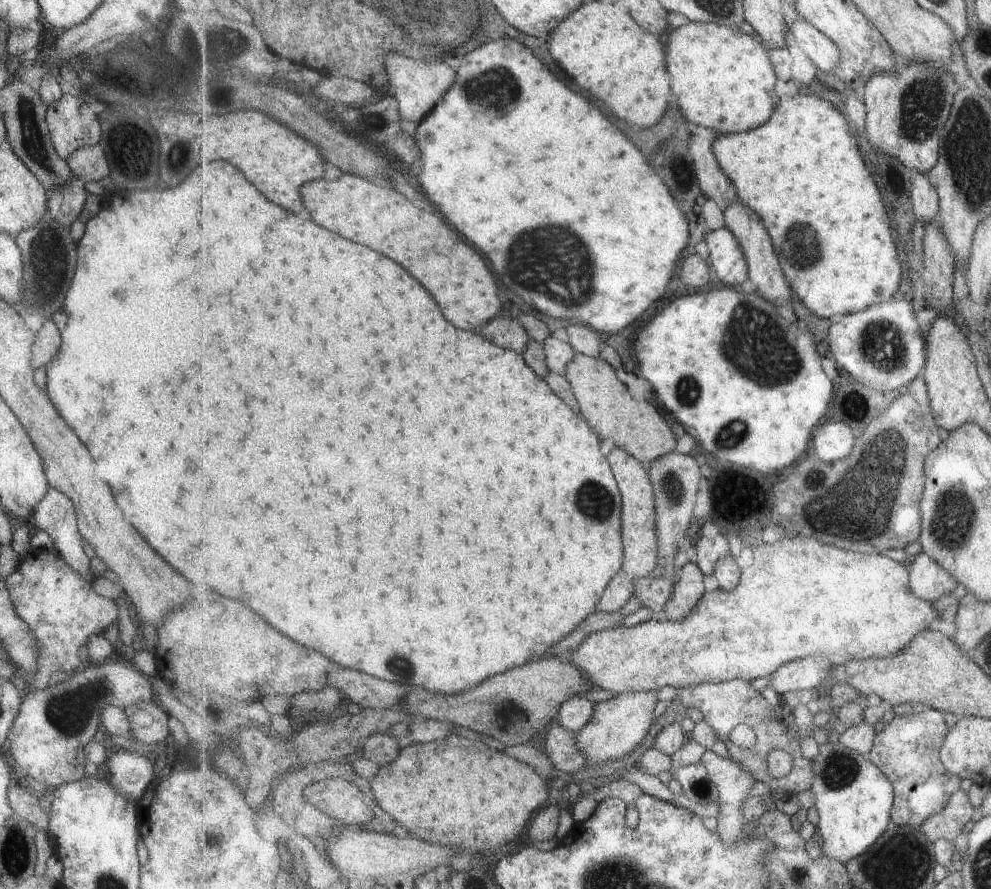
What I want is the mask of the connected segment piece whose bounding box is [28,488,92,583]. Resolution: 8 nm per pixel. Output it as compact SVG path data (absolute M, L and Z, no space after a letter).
M48 488L45 496L35 507L28 522L33 531L45 531L53 543L53 550L70 566L73 567L86 581L92 582L89 571L89 558L83 552L83 539L76 525L76 514L73 503L62 492Z

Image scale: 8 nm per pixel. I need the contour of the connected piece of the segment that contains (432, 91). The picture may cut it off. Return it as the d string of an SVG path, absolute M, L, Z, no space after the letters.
M393 52L384 60L387 71L386 90L384 93L393 96L400 103L400 113L404 120L421 122L431 112L440 98L454 85L456 81L456 67L440 59L414 59L407 55Z

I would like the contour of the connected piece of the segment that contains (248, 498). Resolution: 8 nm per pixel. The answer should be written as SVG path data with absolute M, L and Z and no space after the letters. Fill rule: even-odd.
M217 160L213 162L213 166L207 166L207 164L195 166L195 170L183 182L183 188L175 186L165 190L143 190L143 192L134 190L129 194L112 192L104 199L99 212L84 224L83 234L75 243L75 274L73 274L73 280L70 280L71 284L61 308L57 309L57 314L53 312L51 316L51 320L61 334L61 346L53 354L51 362L44 364L45 391L58 416L85 444L95 462L95 469L100 478L103 478L103 468L105 468L109 476L107 478L109 484L117 486L117 492L113 492L113 498L115 502L119 502L123 518L137 528L143 540L151 544L151 548L159 552L159 556L165 562L169 562L175 570L179 570L181 576L191 580L195 586L211 586L227 598L237 598L239 602L253 606L253 610L257 610L257 614L261 614L271 626L277 626L277 630L281 630L283 634L289 634L293 640L301 642L303 646L323 652L333 662L339 663L346 669L361 671L409 687L425 687L432 693L443 694L463 693L491 677L504 675L510 670L520 669L523 665L548 657L549 652L563 638L575 632L584 620L596 611L604 592L623 568L625 556L624 536L621 534L623 526L621 510L624 508L621 506L622 494L617 488L616 475L609 466L610 462L607 462L607 458L603 456L599 448L601 444L599 436L596 431L591 430L591 426L585 420L581 420L575 411L553 392L545 378L541 378L528 365L522 354L489 342L475 332L457 330L449 320L445 320L441 306L433 300L433 296L419 284L419 280L409 276L407 270L399 268L397 262L393 262L391 258L367 246L353 244L351 240L345 240L343 236L321 228L313 220L303 220L295 216L293 212L281 206L275 206L263 194L259 194L259 190L243 176L243 172L239 172L233 164L225 160ZM393 540L397 540L399 546L381 544L381 542L389 544Z

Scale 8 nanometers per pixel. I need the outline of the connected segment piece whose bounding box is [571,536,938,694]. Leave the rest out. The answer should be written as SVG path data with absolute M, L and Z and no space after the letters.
M783 538L777 544L761 544L755 548L755 562L745 568L742 572L742 579L739 586L734 591L726 591L717 588L714 591L706 592L698 602L698 605L682 621L658 621L650 618L632 627L617 627L616 629L606 630L600 633L593 633L586 638L586 641L573 652L571 662L577 665L599 688L612 690L617 693L632 693L643 691L655 691L663 686L673 686L675 689L684 689L697 686L703 683L722 683L735 679L744 681L754 681L765 679L779 669L781 664L797 660L797 658L807 658L815 655L825 657L826 659L843 660L843 656L851 659L880 659L893 656L900 653L907 645L910 645L913 638L918 637L921 631L929 628L929 623L938 619L937 609L934 603L923 600L918 597L910 588L910 572L907 563L895 562L883 554L861 554L861 552L847 552L837 546L827 546L821 544L815 538Z

